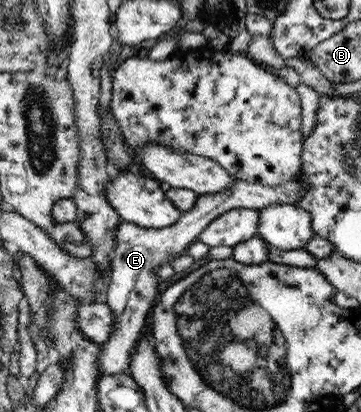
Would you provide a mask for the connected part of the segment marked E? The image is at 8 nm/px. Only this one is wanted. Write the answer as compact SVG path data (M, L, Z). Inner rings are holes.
M301 172L291 175L289 179L275 187L267 187L261 183L247 182L233 177L229 189L197 195L193 206L183 211L179 220L165 228L141 228L133 223L119 222L113 236L115 239L113 252L109 254L111 264L108 273L109 282L103 295L103 302L109 305L113 313L113 330L109 332L109 338L105 340L105 343L99 344L99 356L97 356L99 372L105 375L127 372L130 354L139 336L139 330L150 316L153 307L151 302L157 294L157 283L161 280L157 276L157 270L179 254L183 254L213 218L235 208L251 208L257 211L271 204L297 205L297 200L303 196L304 190L305 178Z

